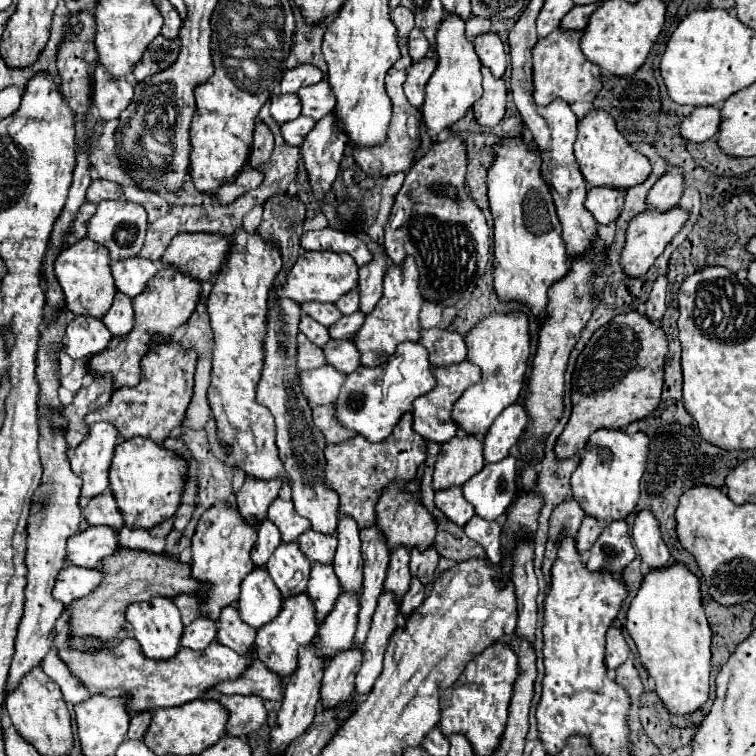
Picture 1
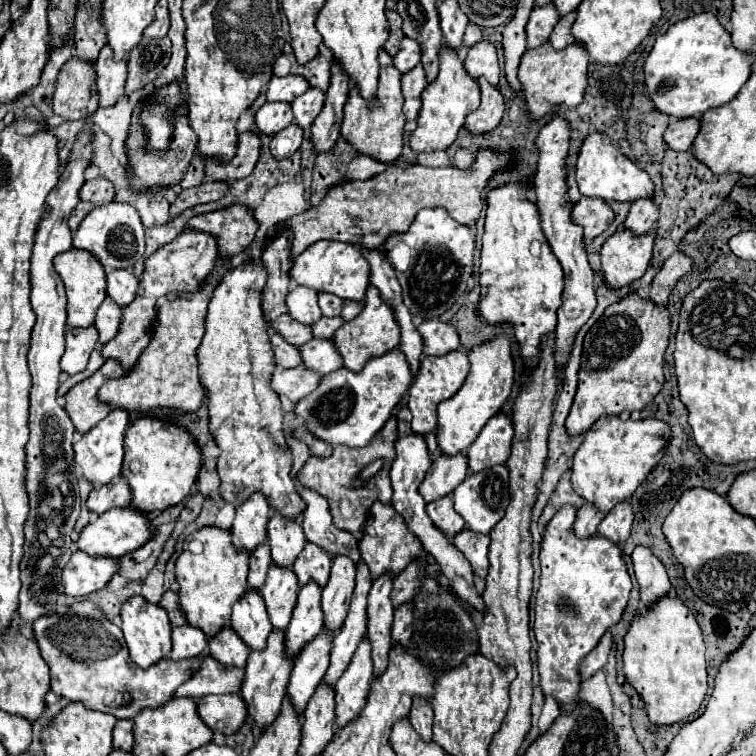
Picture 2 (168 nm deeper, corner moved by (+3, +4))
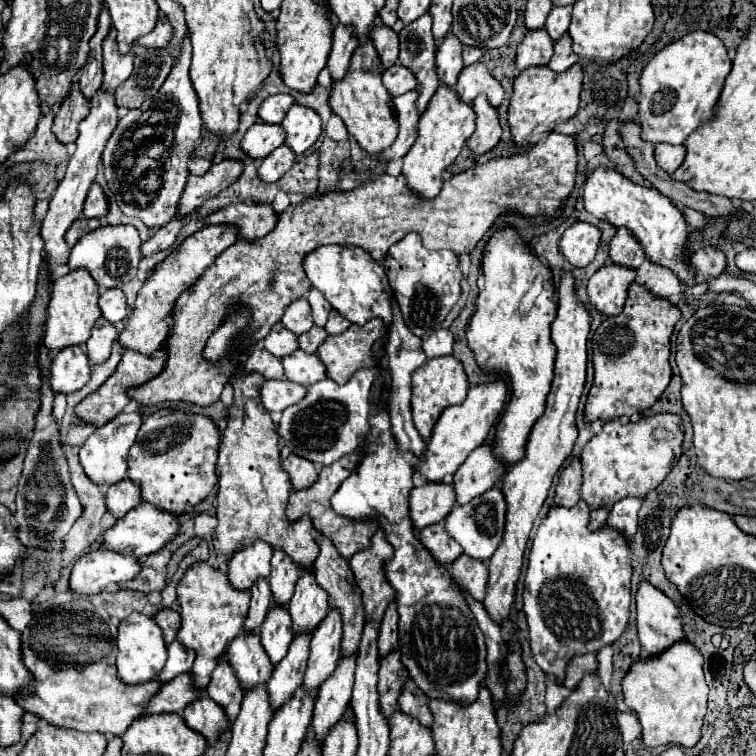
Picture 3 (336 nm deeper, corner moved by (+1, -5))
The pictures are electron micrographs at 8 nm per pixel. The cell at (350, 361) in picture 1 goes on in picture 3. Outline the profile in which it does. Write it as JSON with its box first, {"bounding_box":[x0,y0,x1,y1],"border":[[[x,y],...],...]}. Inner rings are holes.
{"bounding_box":[281,350,327,386],"border":[[[295,350],[293,354],[283,356],[281,362],[285,370],[285,380],[301,386],[311,386],[327,376],[325,366],[313,354],[307,354],[303,350]]]}

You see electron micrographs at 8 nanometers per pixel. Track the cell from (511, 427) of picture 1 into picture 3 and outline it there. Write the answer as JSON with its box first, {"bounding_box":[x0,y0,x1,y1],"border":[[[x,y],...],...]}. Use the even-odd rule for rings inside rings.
{"bounding_box":[453,444,503,506],"border":[[[483,444],[459,470],[453,474],[453,488],[455,488],[455,498],[457,506],[463,506],[471,502],[473,498],[481,496],[489,488],[497,486],[503,474],[503,464],[495,458],[493,448]]]}

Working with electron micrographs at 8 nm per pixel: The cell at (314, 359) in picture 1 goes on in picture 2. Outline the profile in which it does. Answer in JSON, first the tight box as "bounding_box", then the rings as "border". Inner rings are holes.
{"bounding_box":[271,333,303,369],"border":[[[273,333],[271,335],[271,347],[273,347],[273,353],[275,353],[277,365],[281,365],[285,369],[293,369],[293,367],[303,365],[303,357],[301,357],[299,347],[291,345],[283,335]]]}

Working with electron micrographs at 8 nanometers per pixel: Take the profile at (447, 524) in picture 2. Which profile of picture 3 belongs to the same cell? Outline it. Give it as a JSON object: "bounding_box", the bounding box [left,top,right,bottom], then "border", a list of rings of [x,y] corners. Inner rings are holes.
{"bounding_box":[419,524,461,566],"border":[[[443,524],[427,526],[419,532],[421,544],[429,550],[429,554],[443,566],[453,564],[461,556],[461,550],[453,538],[447,538],[447,532],[443,530]]]}

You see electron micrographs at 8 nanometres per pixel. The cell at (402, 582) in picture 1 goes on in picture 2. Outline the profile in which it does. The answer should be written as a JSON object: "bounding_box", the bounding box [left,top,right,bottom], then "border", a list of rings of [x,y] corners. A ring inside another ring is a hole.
{"bounding_box":[367,573,393,675],"border":[[[383,573],[373,581],[369,591],[369,607],[367,607],[367,635],[373,645],[373,667],[375,675],[385,669],[387,655],[391,649],[391,627],[393,627],[393,575]]]}

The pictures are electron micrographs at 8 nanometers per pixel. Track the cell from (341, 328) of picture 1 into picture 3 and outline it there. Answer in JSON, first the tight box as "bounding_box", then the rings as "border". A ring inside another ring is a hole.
{"bounding_box":[297,326,327,354],"border":[[[313,326],[309,332],[297,336],[297,344],[299,344],[299,348],[301,348],[303,352],[315,354],[315,350],[319,348],[319,344],[321,344],[325,338],[327,338],[327,332],[325,332],[323,328],[319,328],[319,326]]]}

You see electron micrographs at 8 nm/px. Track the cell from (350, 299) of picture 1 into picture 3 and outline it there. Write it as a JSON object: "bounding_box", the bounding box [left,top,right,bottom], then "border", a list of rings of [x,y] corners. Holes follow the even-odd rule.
{"bounding_box":[307,288,331,326],"border":[[[315,288],[309,290],[307,300],[309,300],[309,304],[311,304],[311,314],[313,314],[315,326],[325,326],[325,322],[327,322],[327,318],[329,318],[329,312],[331,312],[331,304],[329,304],[329,302],[325,300],[325,296],[323,296],[319,290],[315,290]]]}

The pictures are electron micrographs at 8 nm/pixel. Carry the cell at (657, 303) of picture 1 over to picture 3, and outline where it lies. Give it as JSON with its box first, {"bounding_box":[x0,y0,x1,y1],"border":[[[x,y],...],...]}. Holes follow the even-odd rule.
{"bounding_box":[691,246,727,282],"border":[[[703,246],[699,248],[693,256],[691,256],[691,264],[697,268],[697,274],[699,274],[699,282],[703,282],[703,278],[709,278],[709,276],[715,276],[719,272],[725,270],[727,266],[727,258],[725,258],[725,252],[723,250],[715,250],[715,246]]]}

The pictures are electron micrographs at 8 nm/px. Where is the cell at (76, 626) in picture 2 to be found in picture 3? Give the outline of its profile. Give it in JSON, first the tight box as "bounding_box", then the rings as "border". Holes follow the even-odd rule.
{"bounding_box":[17,596,201,736],"border":[[[77,596],[51,610],[35,612],[29,626],[21,632],[21,654],[27,670],[33,674],[33,684],[21,690],[17,702],[25,712],[35,714],[55,728],[123,736],[127,726],[143,710],[145,714],[181,714],[183,706],[201,694],[201,690],[191,686],[189,674],[173,678],[161,688],[153,680],[143,686],[119,682],[115,678],[115,630],[111,618],[103,608],[93,606],[87,596]]]}

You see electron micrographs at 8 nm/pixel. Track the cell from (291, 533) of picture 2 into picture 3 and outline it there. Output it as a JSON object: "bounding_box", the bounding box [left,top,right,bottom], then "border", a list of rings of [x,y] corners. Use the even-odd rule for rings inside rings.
{"bounding_box":[269,550,299,606],"border":[[[275,550],[271,558],[271,576],[269,576],[269,586],[273,592],[275,604],[279,606],[289,604],[297,578],[299,578],[297,566],[287,558],[287,554],[283,554],[281,550]]]}

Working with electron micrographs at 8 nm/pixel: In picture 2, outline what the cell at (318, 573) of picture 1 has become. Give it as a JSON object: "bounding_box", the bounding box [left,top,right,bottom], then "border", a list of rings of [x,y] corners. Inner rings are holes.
{"bounding_box":[287,581,323,655],"border":[[[309,581],[299,589],[297,605],[293,609],[291,623],[287,627],[287,653],[297,655],[305,643],[309,643],[323,627],[321,609],[323,587],[317,581]]]}

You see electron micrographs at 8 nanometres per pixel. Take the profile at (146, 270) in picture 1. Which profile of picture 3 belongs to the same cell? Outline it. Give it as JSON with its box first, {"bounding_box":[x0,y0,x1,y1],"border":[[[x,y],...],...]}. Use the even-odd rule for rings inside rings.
{"bounding_box":[99,288,129,324],"border":[[[119,288],[103,290],[99,296],[99,308],[103,312],[103,318],[107,318],[107,322],[111,322],[111,324],[121,322],[129,314],[127,298]]]}

